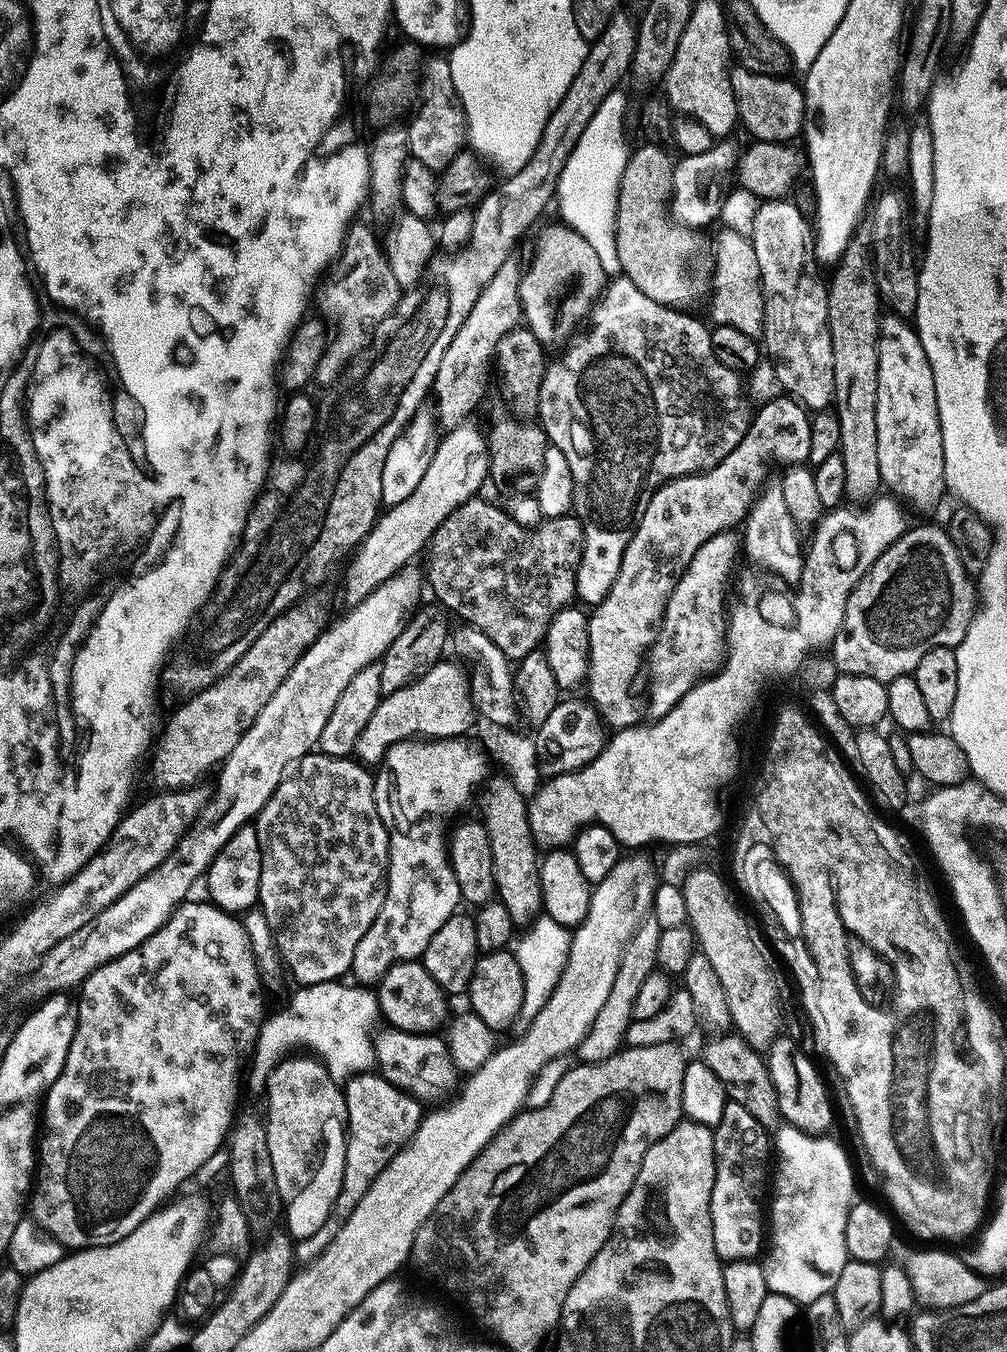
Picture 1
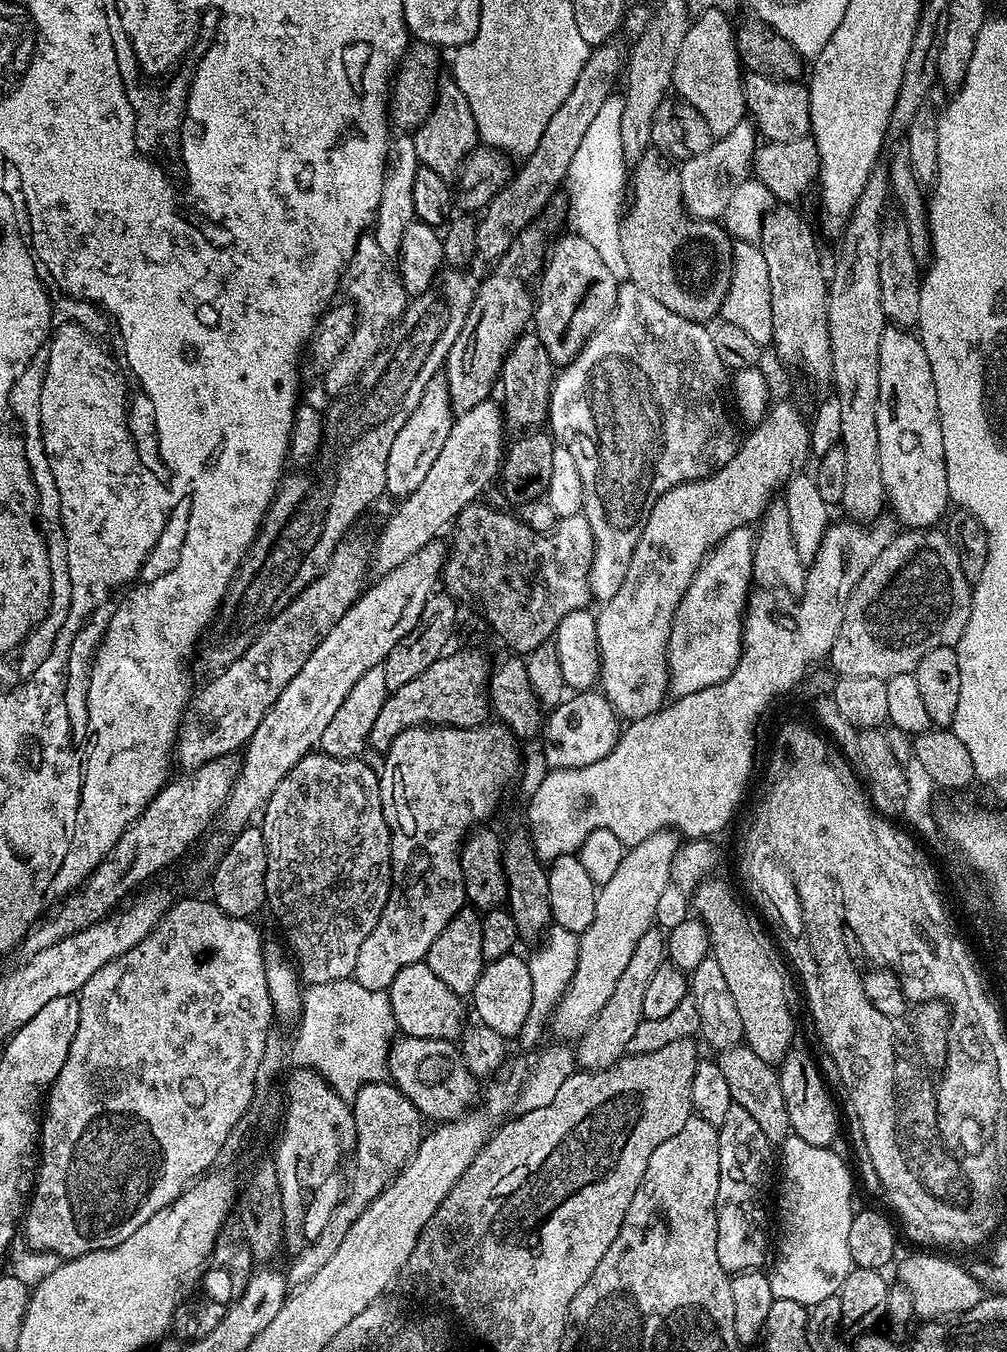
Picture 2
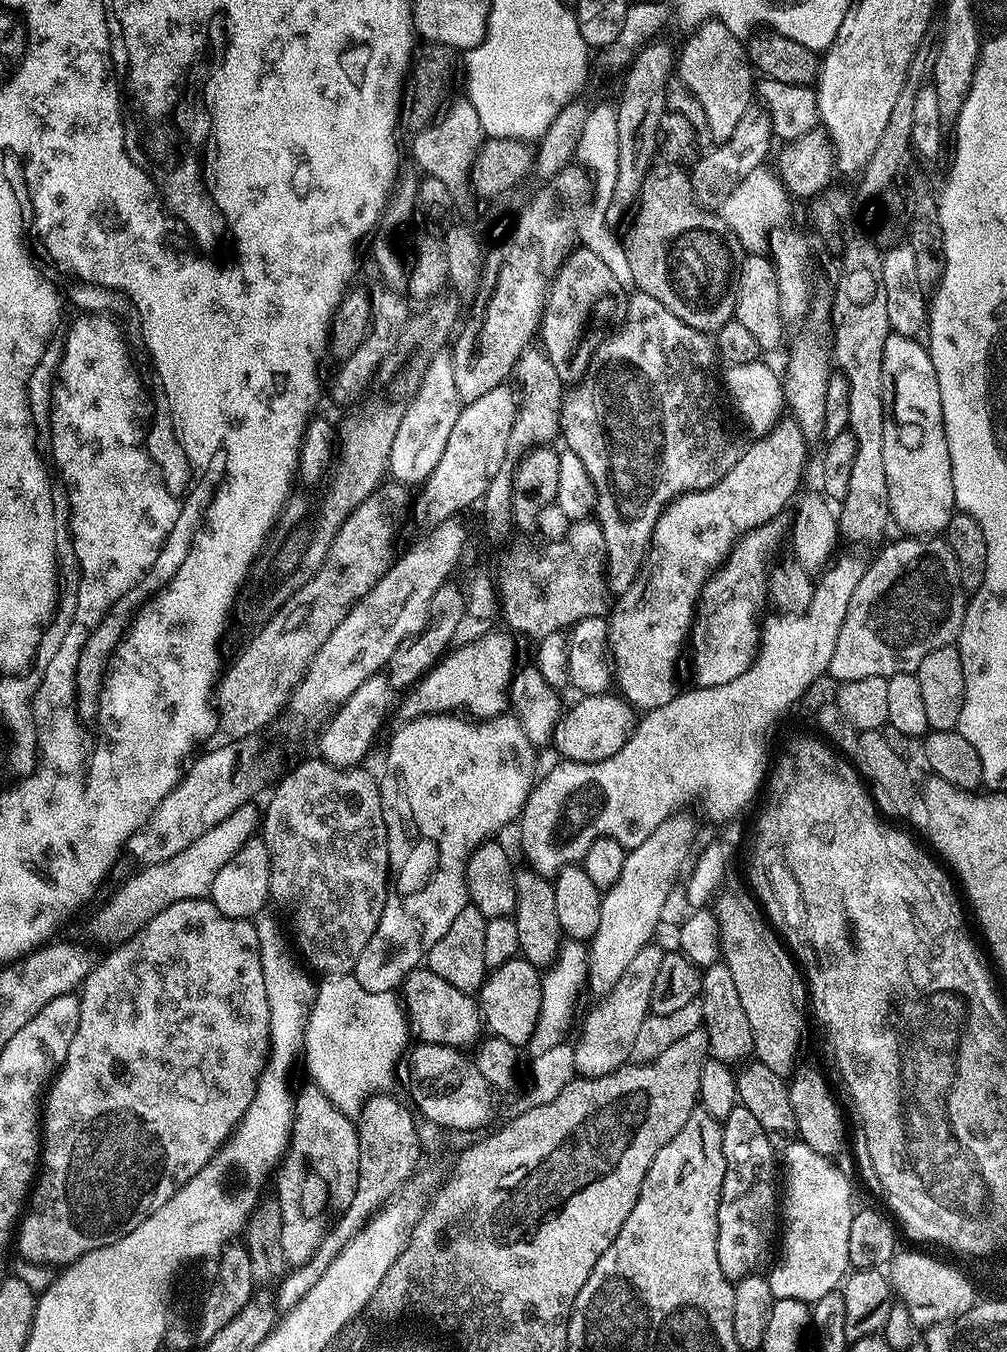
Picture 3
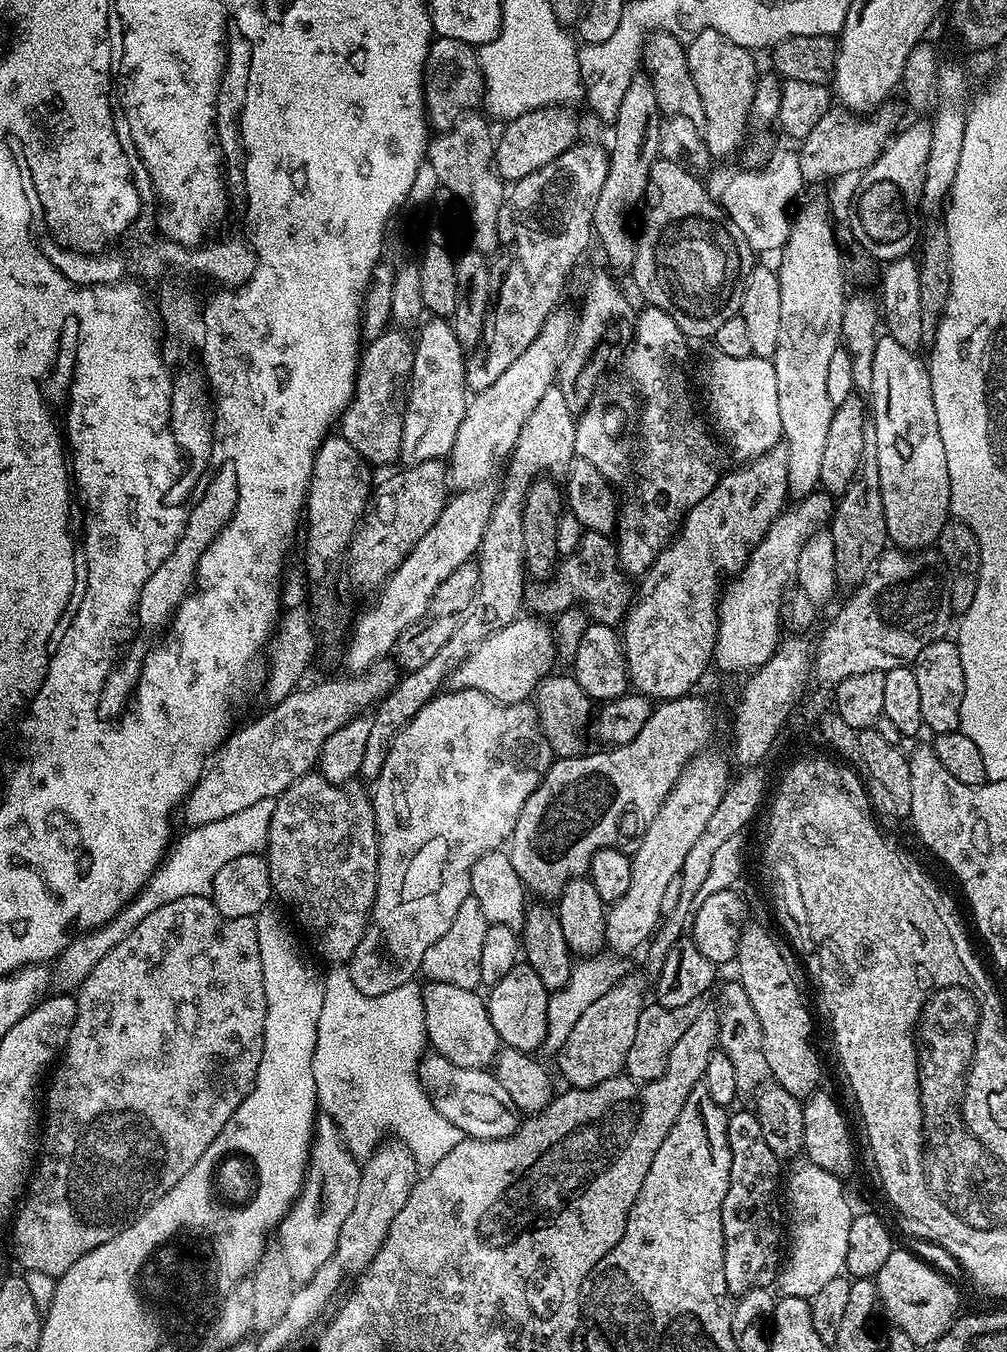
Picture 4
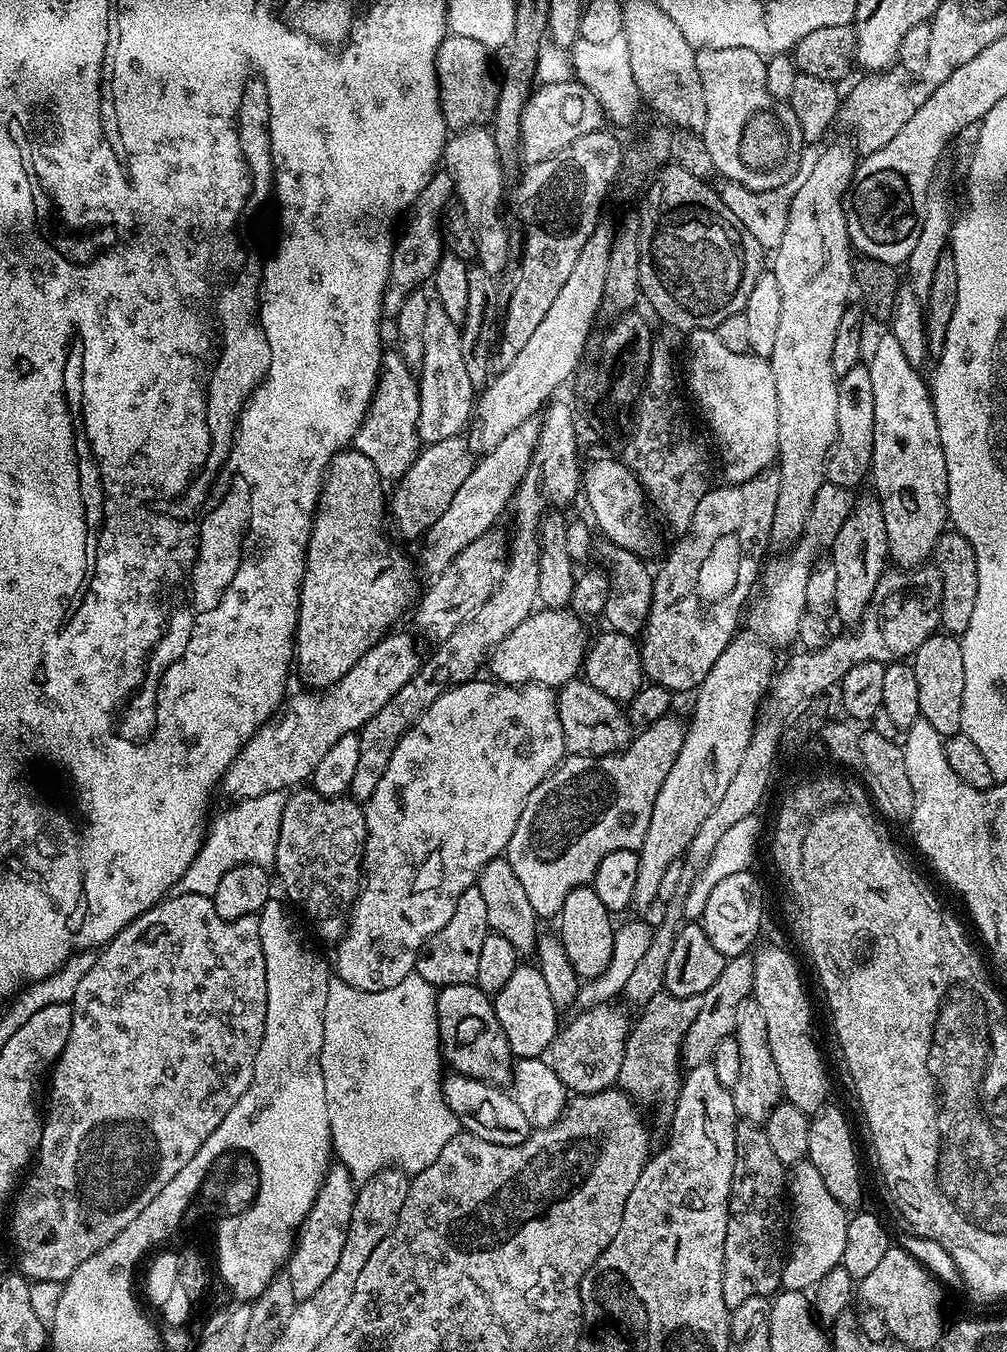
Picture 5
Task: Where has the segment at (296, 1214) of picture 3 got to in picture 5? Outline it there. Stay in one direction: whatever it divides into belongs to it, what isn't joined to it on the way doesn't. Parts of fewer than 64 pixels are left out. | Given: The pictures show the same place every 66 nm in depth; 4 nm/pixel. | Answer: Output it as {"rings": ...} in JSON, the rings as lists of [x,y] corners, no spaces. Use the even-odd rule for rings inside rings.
{"rings":[[[333,1163],[320,1184],[314,1206],[298,1229],[292,1254],[286,1262],[286,1275],[290,1282],[290,1290],[294,1290],[296,1301],[318,1294],[322,1282],[326,1282],[326,1278],[334,1274],[338,1266],[338,1258],[342,1258],[342,1246],[346,1246],[346,1234],[350,1226],[357,1191],[357,1181],[353,1180],[343,1164]]]}

